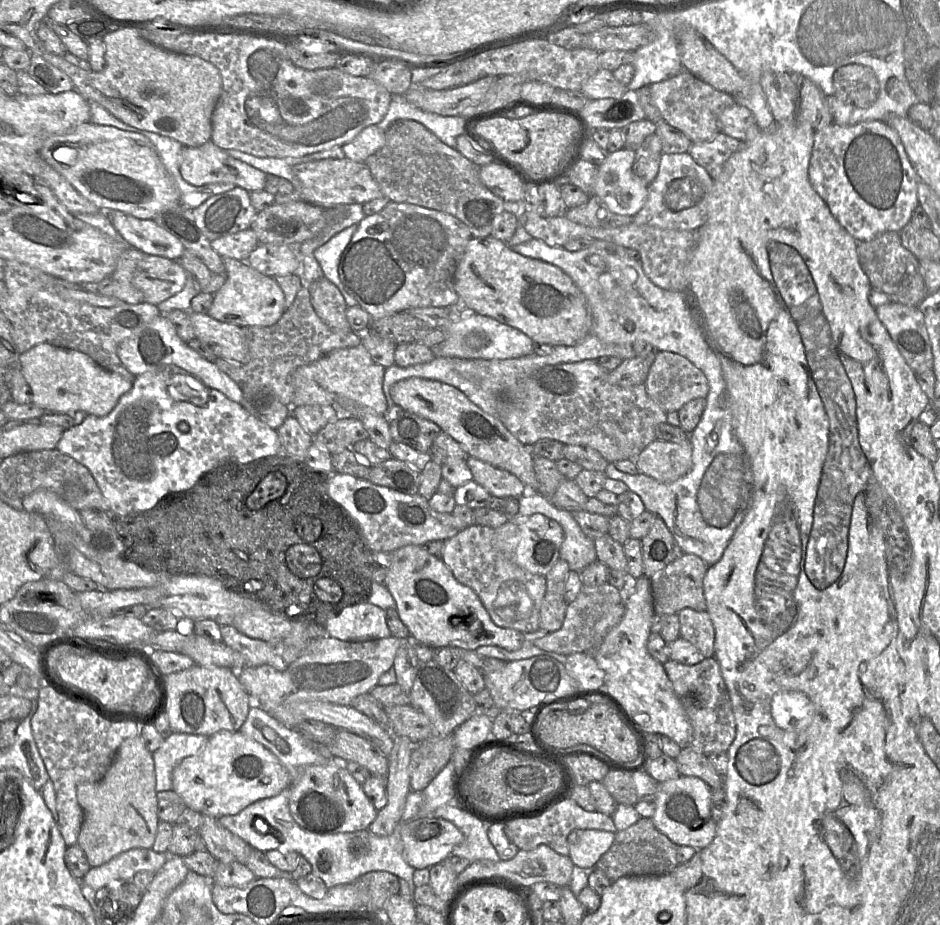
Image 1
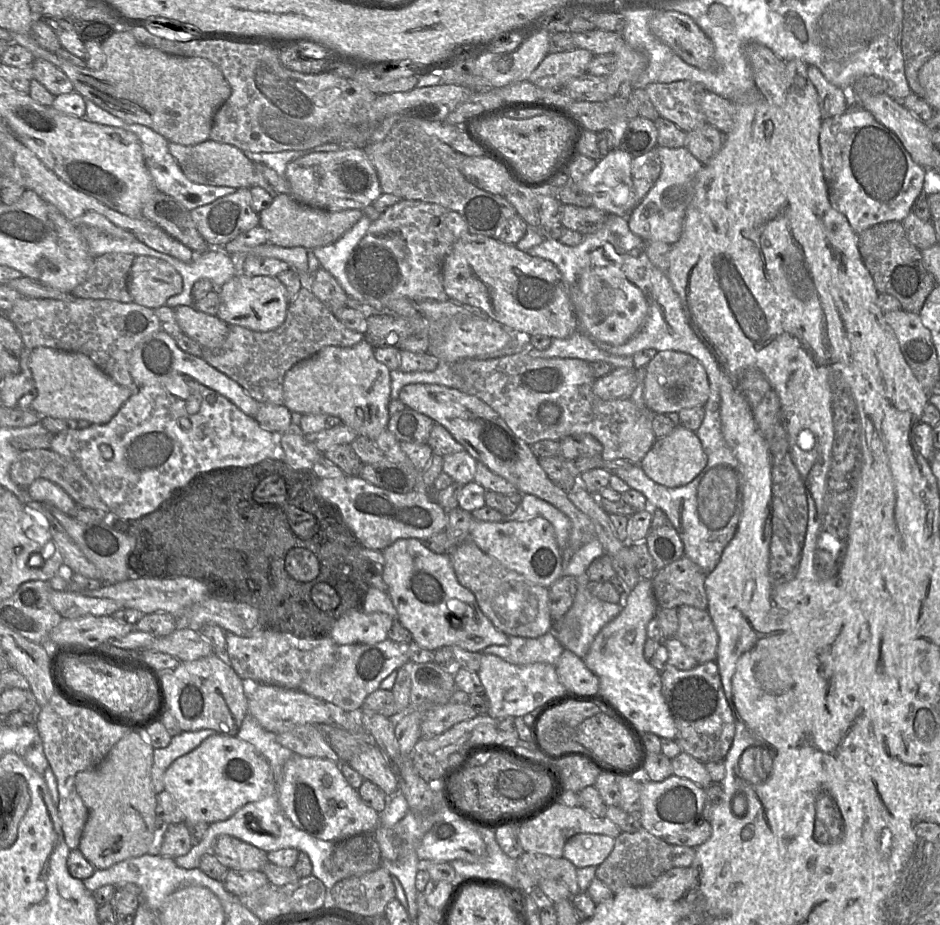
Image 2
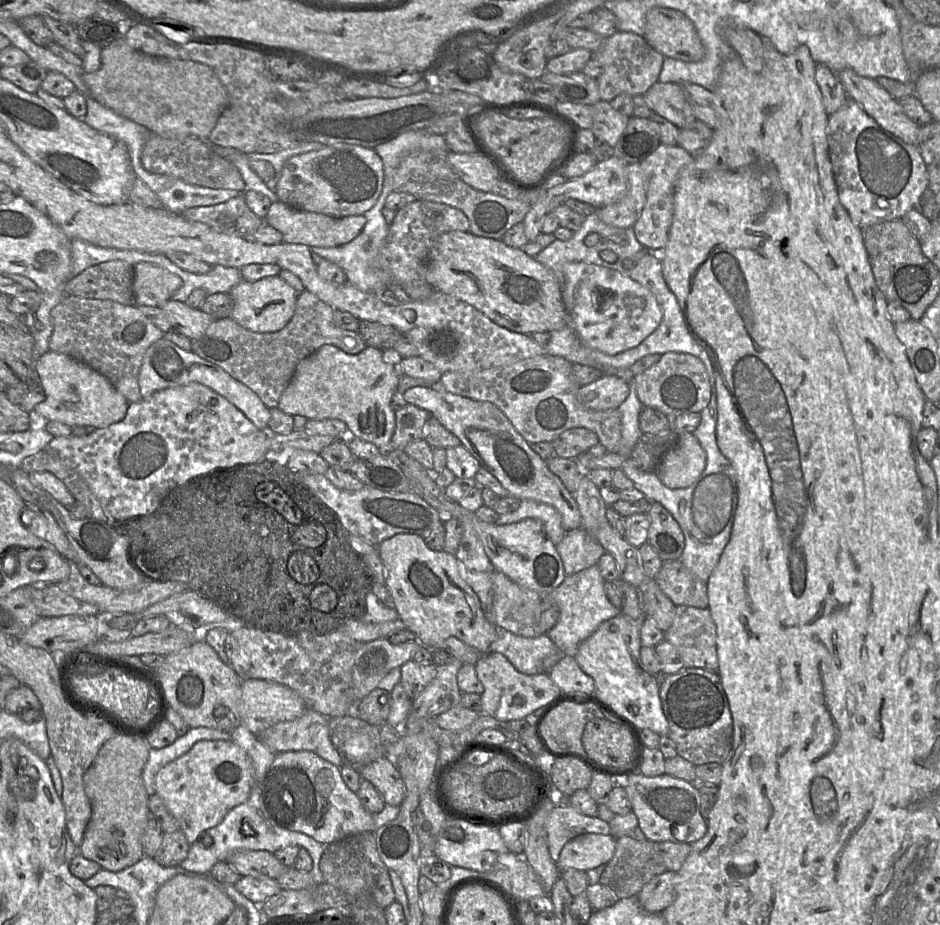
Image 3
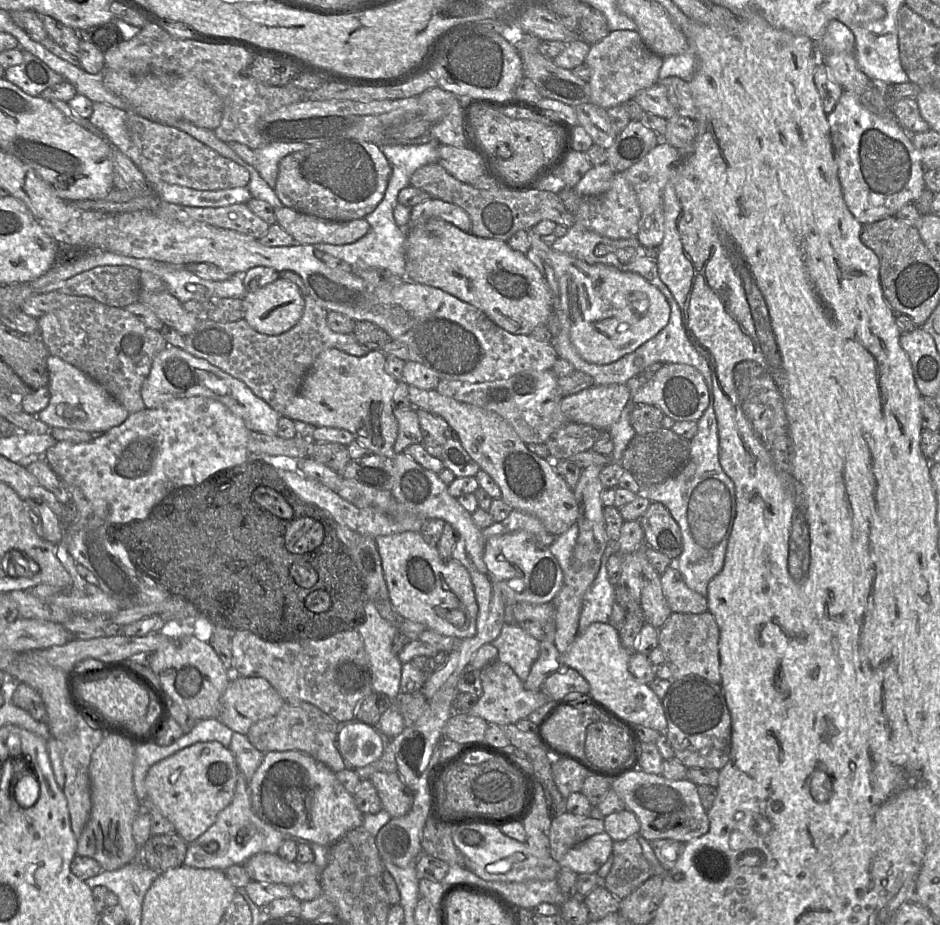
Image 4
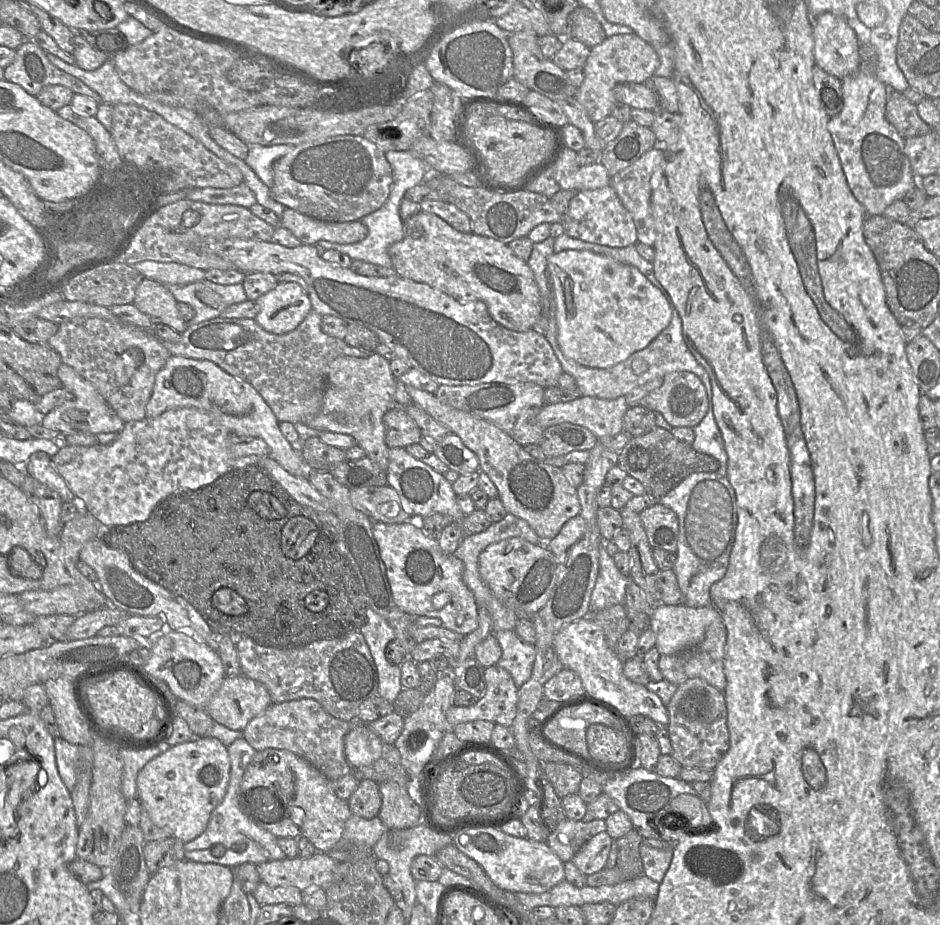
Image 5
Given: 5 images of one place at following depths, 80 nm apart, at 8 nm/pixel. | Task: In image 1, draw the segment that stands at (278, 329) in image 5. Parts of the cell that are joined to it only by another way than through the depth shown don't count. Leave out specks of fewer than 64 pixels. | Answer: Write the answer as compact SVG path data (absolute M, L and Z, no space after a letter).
M224 257L223 262L227 280L223 287L213 295L213 303L208 311L208 315L218 321L234 324L242 328L251 326L267 327L276 324L286 311L286 308L284 293L275 278L256 271L246 261Z

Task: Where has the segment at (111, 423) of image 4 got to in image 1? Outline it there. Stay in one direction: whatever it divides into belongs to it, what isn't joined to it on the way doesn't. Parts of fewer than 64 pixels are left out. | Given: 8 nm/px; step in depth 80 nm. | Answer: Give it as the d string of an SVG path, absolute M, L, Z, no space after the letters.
M41 343L19 355L20 369L33 391L32 402L50 412L74 417L77 411L104 417L129 392L133 383L106 370L80 351Z

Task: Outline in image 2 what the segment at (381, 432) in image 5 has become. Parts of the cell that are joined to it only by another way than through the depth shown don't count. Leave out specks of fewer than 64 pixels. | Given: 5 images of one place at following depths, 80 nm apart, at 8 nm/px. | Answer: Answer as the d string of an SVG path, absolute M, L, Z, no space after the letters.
M364 338L352 347L326 346L294 365L284 377L283 405L302 415L338 417L359 436L375 440L388 426L390 392L390 370L375 359L374 347Z

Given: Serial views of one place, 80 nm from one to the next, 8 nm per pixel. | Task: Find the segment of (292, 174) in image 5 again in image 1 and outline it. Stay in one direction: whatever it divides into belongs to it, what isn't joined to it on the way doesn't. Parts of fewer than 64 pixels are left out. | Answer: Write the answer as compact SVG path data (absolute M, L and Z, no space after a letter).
M348 158L323 159L297 164L293 167L300 181L300 199L323 209L340 205L361 204L383 197L379 185L365 163Z

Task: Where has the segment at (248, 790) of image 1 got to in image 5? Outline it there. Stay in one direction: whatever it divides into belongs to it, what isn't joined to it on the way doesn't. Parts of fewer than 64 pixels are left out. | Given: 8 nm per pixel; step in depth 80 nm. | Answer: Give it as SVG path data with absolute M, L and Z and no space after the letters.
M201 737L171 746L138 773L138 799L155 825L168 828L187 843L201 835L213 810L222 802L230 779L228 748L215 737Z

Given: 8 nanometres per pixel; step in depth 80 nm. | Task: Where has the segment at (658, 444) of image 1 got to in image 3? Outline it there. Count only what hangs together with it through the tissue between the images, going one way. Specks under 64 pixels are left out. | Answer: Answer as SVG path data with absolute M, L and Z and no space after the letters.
M693 433L678 434L676 444L662 457L656 474L668 488L686 488L690 486L704 471L706 453Z

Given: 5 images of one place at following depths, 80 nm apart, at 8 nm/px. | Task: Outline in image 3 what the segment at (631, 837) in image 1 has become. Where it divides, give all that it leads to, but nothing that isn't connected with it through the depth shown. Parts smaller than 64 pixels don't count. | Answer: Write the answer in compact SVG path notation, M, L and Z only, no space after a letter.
M628 835L616 839L616 850L612 859L606 864L599 882L607 886L618 899L634 897L653 877L667 871L659 843L646 839L639 841Z

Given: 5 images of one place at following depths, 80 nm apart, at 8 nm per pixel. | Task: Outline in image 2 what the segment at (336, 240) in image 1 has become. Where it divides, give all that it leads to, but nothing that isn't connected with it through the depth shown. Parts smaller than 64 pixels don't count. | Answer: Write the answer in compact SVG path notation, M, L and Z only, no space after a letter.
M372 205L361 211L363 212L362 218L339 240L312 250L321 268L334 276L344 292L353 301L355 300L351 298L351 283L347 276L346 264L361 239L365 236L372 221L381 215Z

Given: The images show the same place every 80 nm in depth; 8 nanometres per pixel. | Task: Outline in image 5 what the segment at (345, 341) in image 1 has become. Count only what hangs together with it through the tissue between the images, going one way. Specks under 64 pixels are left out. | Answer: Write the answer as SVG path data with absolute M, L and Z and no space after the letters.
M312 309L296 329L277 335L264 330L254 319L218 317L190 325L177 343L162 344L172 355L211 361L251 384L279 422L306 424L320 411L330 364L340 356L366 358L374 353L325 334L321 323L322 316Z

